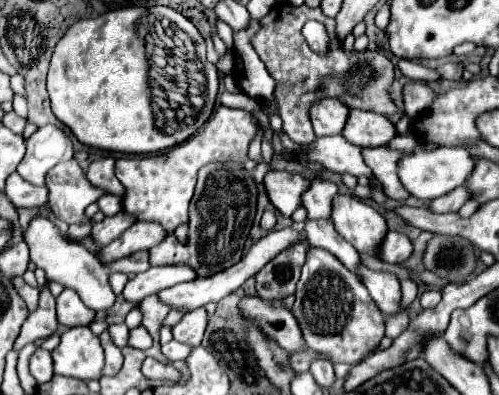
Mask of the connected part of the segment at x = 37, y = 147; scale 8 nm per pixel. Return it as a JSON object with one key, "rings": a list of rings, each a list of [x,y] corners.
{"rings":[[[42,126],[26,140],[26,153],[18,164],[18,174],[34,184],[42,186],[48,170],[58,162],[72,158],[70,138],[56,126]]]}

